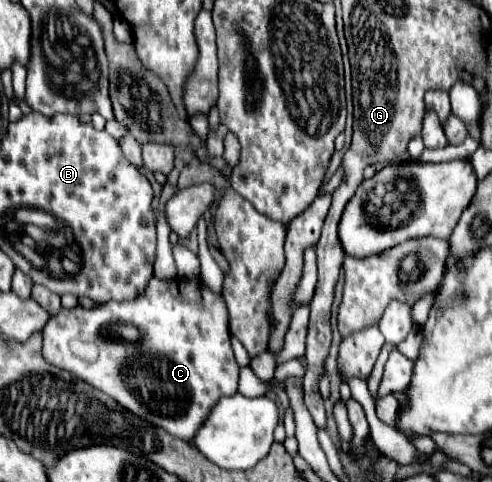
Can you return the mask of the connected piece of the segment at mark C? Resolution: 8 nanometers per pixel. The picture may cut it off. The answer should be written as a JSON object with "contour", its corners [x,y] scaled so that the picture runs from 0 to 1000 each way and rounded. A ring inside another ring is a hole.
{"contour":[[[404,564],[388,577],[356,577],[339,585],[307,577],[299,606],[274,622],[217,627],[201,639],[124,639],[124,647],[87,680],[87,743],[148,780],[161,780],[161,788],[177,788],[177,797],[201,805],[250,846],[274,855],[274,863],[291,863],[299,876],[380,917],[388,917],[437,830],[449,822],[474,822],[486,793],[486,759],[470,726],[461,631],[453,610],[425,602]],[[250,672],[266,672],[283,685],[274,710],[250,701]]]}

